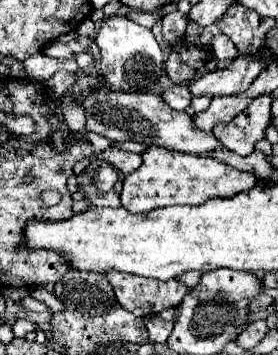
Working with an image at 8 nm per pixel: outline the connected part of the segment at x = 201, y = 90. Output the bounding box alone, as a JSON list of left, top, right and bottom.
[188,55,262,97]

